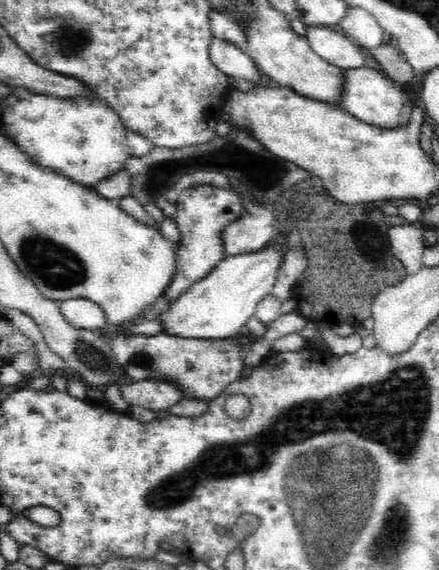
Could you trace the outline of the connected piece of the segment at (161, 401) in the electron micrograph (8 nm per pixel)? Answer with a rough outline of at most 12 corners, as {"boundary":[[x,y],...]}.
{"boundary":[[144,379],[119,386],[134,409],[168,410],[183,401],[169,380]]}

